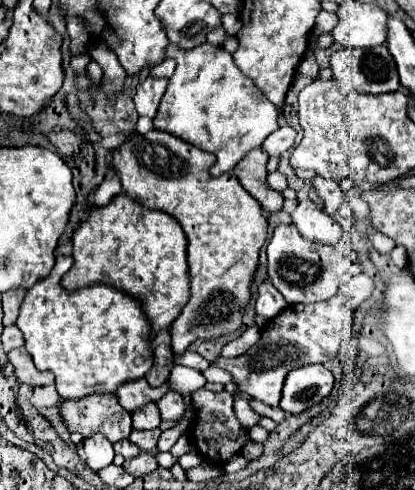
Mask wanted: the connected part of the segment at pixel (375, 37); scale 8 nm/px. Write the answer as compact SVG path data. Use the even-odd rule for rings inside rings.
M346 1L338 9L338 23L332 37L342 47L376 47L386 41L388 13L378 5Z

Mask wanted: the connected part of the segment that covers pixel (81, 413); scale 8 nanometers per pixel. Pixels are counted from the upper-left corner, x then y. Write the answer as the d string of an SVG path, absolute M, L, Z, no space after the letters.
M88 395L78 401L62 401L60 415L68 431L82 433L82 437L102 433L116 443L132 431L132 415L120 407L116 395Z

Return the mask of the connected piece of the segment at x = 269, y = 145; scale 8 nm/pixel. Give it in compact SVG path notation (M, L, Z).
M284 125L278 131L274 131L272 135L268 135L268 139L264 139L264 143L260 147L268 157L280 157L284 151L288 151L294 145L294 137L296 137L296 131L288 125Z

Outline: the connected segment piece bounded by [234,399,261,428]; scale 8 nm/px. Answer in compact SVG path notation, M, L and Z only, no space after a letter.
M239 400L239 407L234 408L234 412L237 415L237 419L239 420L241 425L245 428L251 428L257 425L260 415L252 411L248 400Z

